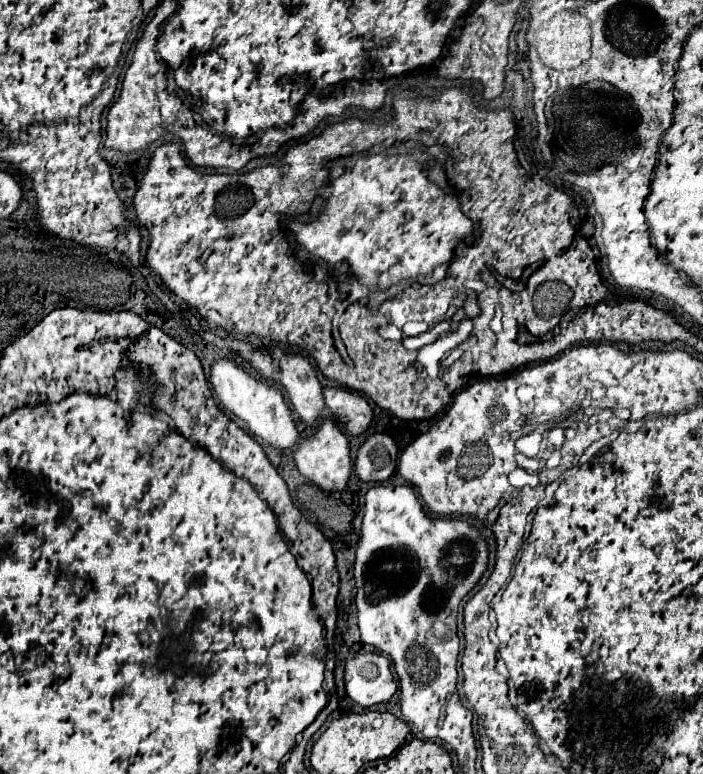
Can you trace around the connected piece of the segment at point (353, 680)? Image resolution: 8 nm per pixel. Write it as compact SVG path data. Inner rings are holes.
M357 654L345 664L345 692L359 706L373 706L387 702L395 692L397 684L389 668L389 660L381 654Z

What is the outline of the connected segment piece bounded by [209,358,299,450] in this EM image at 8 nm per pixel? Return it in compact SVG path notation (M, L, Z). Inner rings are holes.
M217 358L211 364L211 376L209 382L221 402L223 408L233 412L237 418L241 418L251 434L255 434L259 440L273 444L279 450L289 450L299 442L299 432L295 428L295 422L291 418L291 410L287 408L283 394L277 386L271 386L263 380L253 378L239 362L231 358Z

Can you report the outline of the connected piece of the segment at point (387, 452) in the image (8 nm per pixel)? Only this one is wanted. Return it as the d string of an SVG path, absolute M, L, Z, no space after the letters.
M369 434L359 446L355 472L363 482L387 482L397 466L397 446L389 434Z

